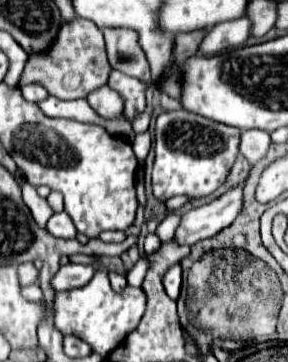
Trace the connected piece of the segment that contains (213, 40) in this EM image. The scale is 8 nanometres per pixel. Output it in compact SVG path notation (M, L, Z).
M247 16L227 20L227 22L213 26L207 32L207 36L203 38L203 42L199 46L199 52L205 56L215 56L225 50L241 48L247 44L249 36L251 36L251 22Z

